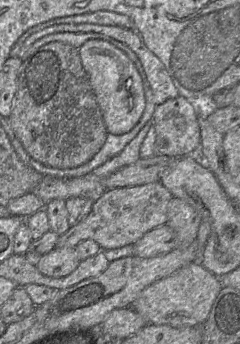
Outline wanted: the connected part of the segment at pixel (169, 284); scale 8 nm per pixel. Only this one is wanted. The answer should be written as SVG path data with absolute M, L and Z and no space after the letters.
M196 261L146 287L130 307L133 307L148 324L172 327L201 326L207 320L223 287L219 277Z

